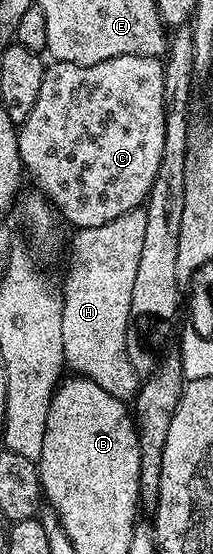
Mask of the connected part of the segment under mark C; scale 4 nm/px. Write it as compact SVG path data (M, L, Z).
M119 56L106 62L98 62L83 68L80 64L70 62L52 62L45 67L42 78L42 90L38 90L38 102L34 102L34 110L30 110L30 118L19 125L18 150L24 171L30 177L40 195L46 197L48 203L61 217L64 216L73 224L73 229L102 226L106 222L114 222L122 214L141 207L150 194L150 186L154 186L154 178L158 174L158 166L162 162L162 146L164 145L164 60L154 56Z

